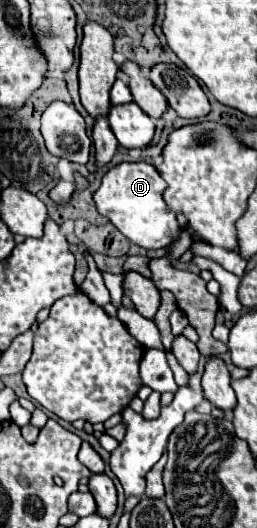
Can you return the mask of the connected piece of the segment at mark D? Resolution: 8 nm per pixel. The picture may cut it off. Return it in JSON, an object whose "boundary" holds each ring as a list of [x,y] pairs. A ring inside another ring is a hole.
{"boundary":[[[120,163],[112,167],[104,177],[102,185],[94,193],[94,203],[100,215],[104,215],[126,239],[144,249],[164,249],[168,247],[180,233],[176,215],[166,209],[162,199],[166,183],[158,175],[158,171],[146,163]]]}

